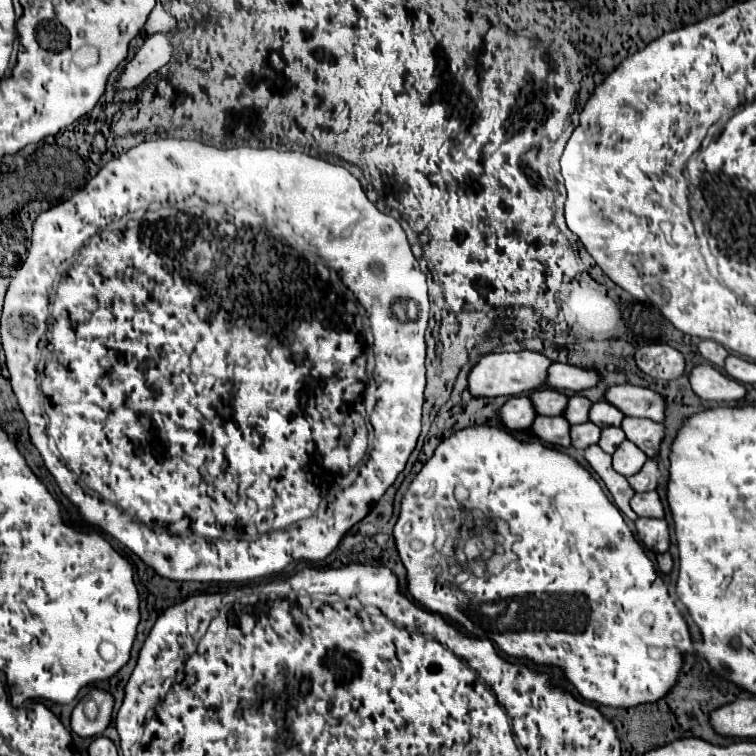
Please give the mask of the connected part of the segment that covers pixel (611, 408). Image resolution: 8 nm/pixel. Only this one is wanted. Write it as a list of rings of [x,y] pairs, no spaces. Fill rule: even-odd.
[[[600,400],[594,404],[592,412],[590,412],[590,420],[594,424],[598,424],[600,428],[606,428],[606,426],[620,426],[622,420],[624,420],[624,414],[620,408],[616,408],[614,404],[606,402],[606,400]]]

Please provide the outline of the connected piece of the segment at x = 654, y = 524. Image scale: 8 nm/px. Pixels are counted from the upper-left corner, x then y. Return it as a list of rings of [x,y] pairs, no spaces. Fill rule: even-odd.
[[[638,518],[636,520],[636,534],[638,540],[656,552],[666,552],[670,544],[668,536],[668,522],[666,520],[656,520],[656,518]]]

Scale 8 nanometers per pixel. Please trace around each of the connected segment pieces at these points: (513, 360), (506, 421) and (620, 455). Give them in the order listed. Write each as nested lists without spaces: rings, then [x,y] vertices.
[[[520,350],[520,352],[494,352],[484,356],[468,376],[468,388],[474,396],[486,396],[486,398],[496,398],[496,396],[518,396],[518,394],[528,394],[532,390],[538,390],[546,384],[548,378],[548,368],[554,364],[548,356],[540,352],[530,352],[530,350]]]
[[[518,396],[518,398],[510,398],[500,408],[500,416],[502,416],[502,424],[506,428],[522,430],[522,428],[530,428],[530,424],[536,420],[538,412],[536,412],[534,404],[530,404],[528,396]]]
[[[624,440],[618,446],[618,450],[612,454],[612,458],[614,458],[614,470],[624,476],[636,474],[642,468],[642,464],[648,460],[648,456],[640,448],[636,448],[636,444],[630,440]]]

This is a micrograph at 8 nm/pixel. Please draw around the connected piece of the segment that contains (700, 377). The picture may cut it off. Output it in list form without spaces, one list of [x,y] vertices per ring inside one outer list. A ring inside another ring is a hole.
[[[712,364],[696,366],[690,374],[690,384],[702,400],[712,402],[740,402],[748,394],[740,382],[730,380],[730,376],[726,376]]]

